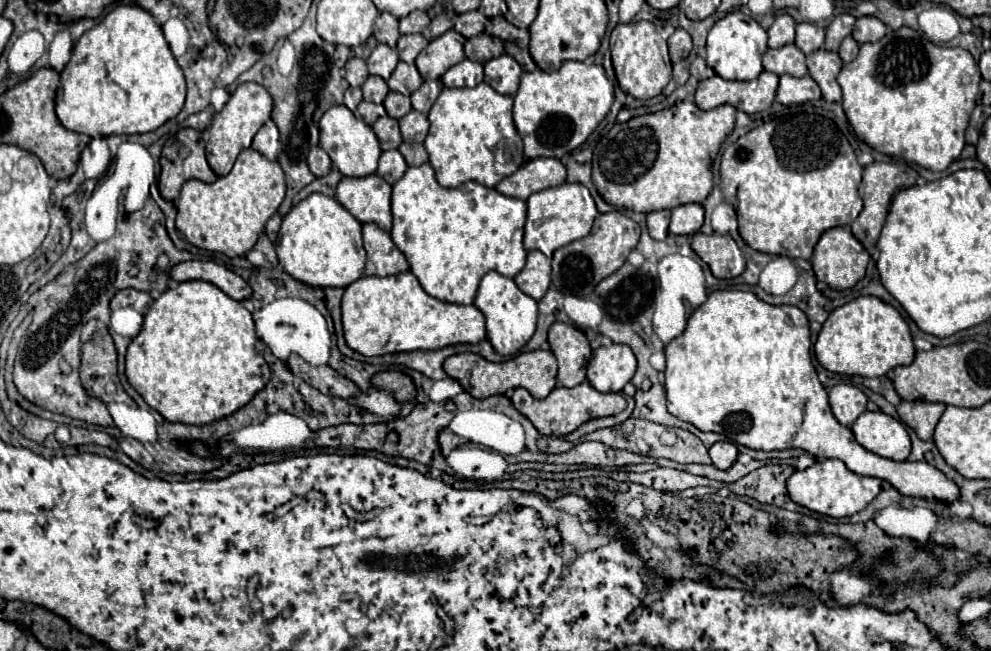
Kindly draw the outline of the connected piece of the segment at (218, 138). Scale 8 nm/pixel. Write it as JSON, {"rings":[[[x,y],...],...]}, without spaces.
{"rings":[[[258,83],[238,85],[238,89],[232,93],[232,97],[224,105],[224,109],[214,115],[210,127],[201,133],[205,142],[207,161],[216,175],[228,175],[230,173],[238,153],[242,149],[250,147],[252,137],[270,119],[270,113],[272,113],[272,97],[262,85],[258,85]]]}

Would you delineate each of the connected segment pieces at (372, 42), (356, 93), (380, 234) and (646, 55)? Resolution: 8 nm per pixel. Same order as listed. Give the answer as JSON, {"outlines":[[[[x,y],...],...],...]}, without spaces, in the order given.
{"outlines":[[[[371,36],[364,45],[353,47],[351,50],[353,50],[352,53],[354,56],[367,59],[377,45],[377,40],[374,36]]],[[[350,87],[350,89],[346,91],[346,95],[344,95],[344,105],[346,105],[352,113],[356,113],[356,107],[358,107],[360,101],[362,101],[362,91]]],[[[364,223],[362,225],[364,249],[368,253],[366,275],[398,275],[410,269],[404,253],[394,245],[390,233],[380,229],[378,225]]],[[[650,21],[636,23],[618,23],[610,35],[610,51],[612,65],[616,71],[618,85],[624,93],[636,99],[656,97],[672,77],[672,62],[669,56],[667,40],[675,28],[666,24],[662,27],[652,25]]]]}

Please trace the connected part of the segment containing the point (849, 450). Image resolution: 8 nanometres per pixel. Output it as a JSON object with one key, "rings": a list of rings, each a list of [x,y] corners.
{"rings":[[[712,291],[688,319],[684,333],[666,345],[666,393],[668,411],[682,421],[696,425],[700,431],[714,431],[728,441],[750,449],[774,451],[798,447],[814,457],[840,459],[858,475],[878,477],[896,487],[902,495],[924,497],[928,501],[956,501],[958,487],[928,463],[892,461],[866,451],[856,443],[850,427],[836,421],[828,405],[828,391],[818,381],[810,357],[810,325],[804,311],[792,305],[768,305],[752,291]]]}

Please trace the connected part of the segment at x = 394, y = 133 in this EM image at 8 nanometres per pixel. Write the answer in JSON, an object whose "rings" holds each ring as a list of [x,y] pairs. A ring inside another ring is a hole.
{"rings":[[[380,117],[374,125],[372,125],[378,141],[380,141],[380,147],[382,151],[388,151],[388,149],[398,149],[400,143],[402,143],[402,135],[400,135],[400,127],[398,127],[398,121],[392,119],[392,117]]]}

